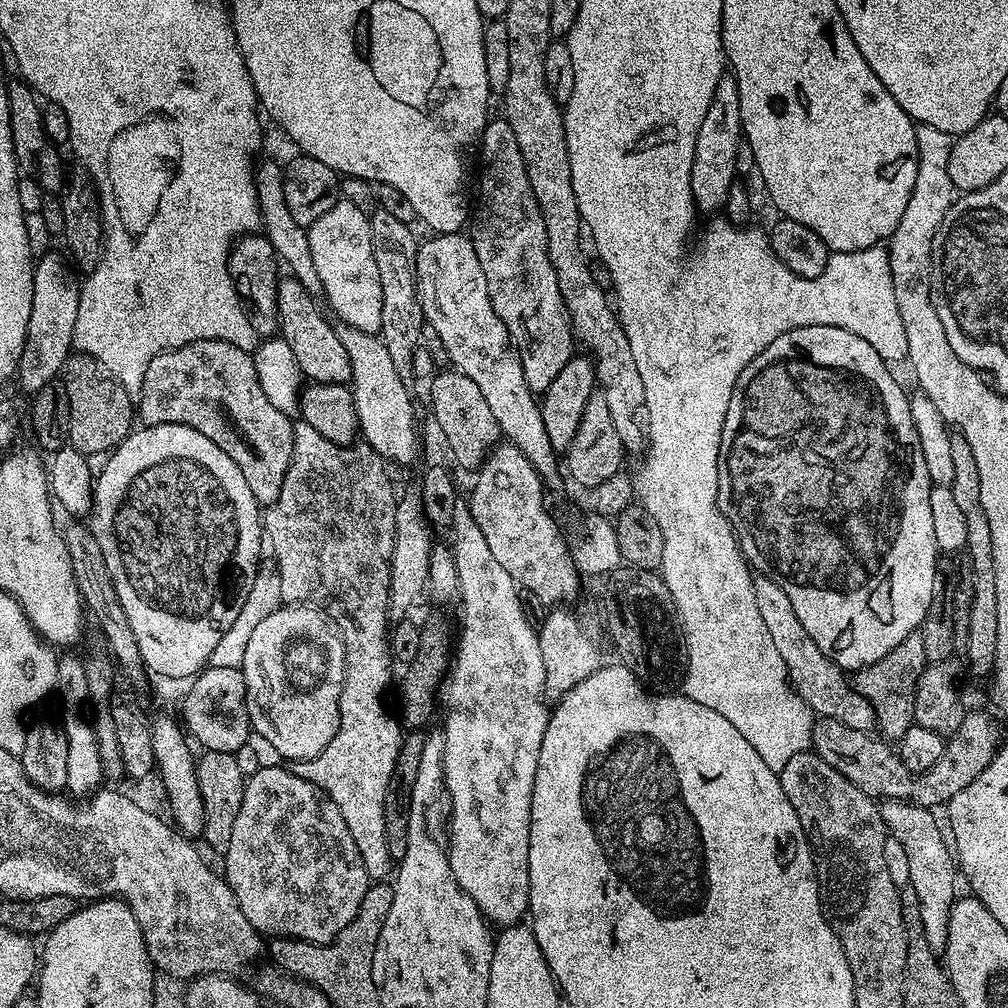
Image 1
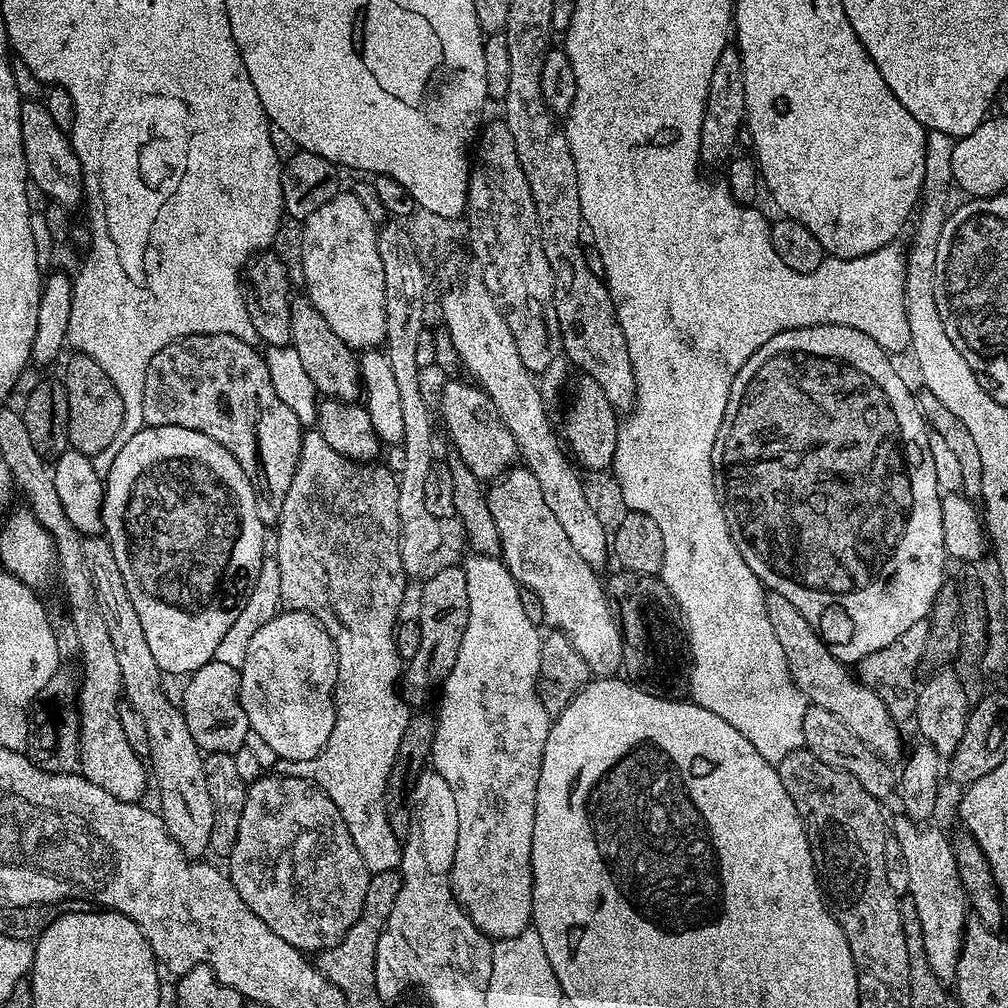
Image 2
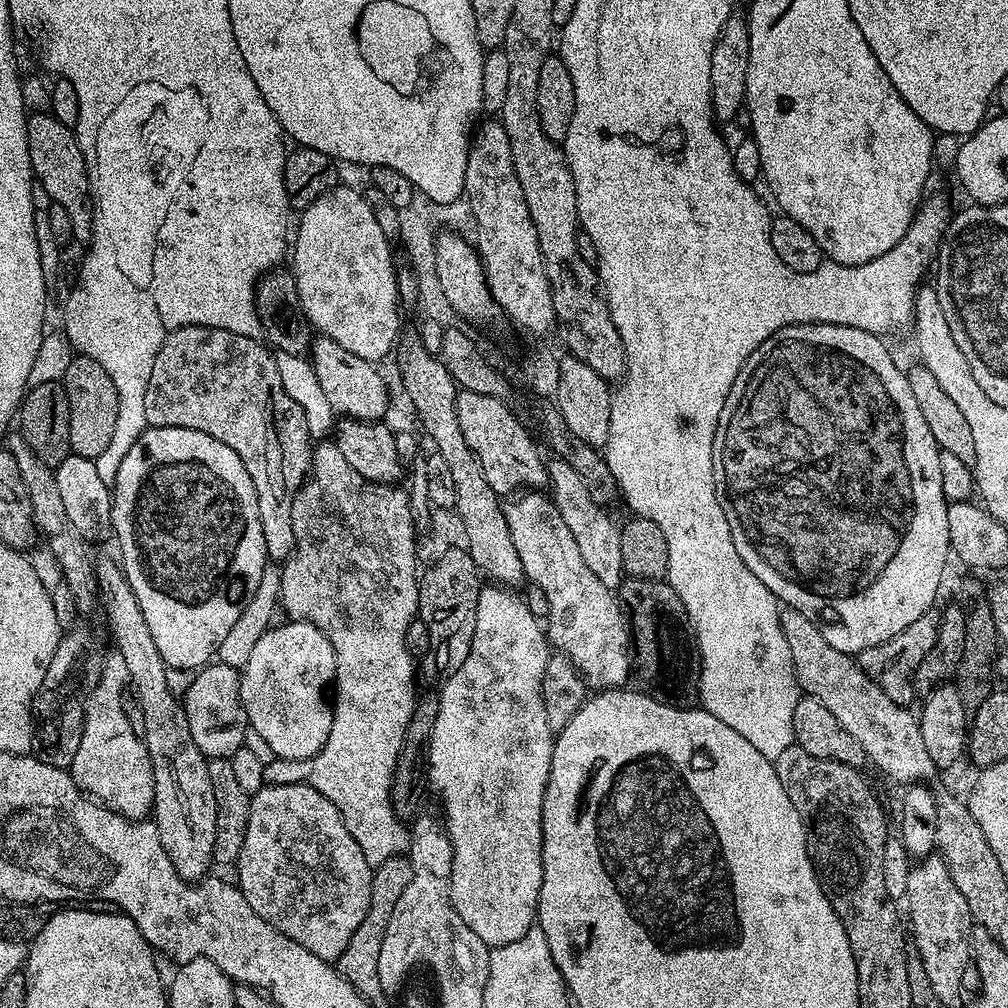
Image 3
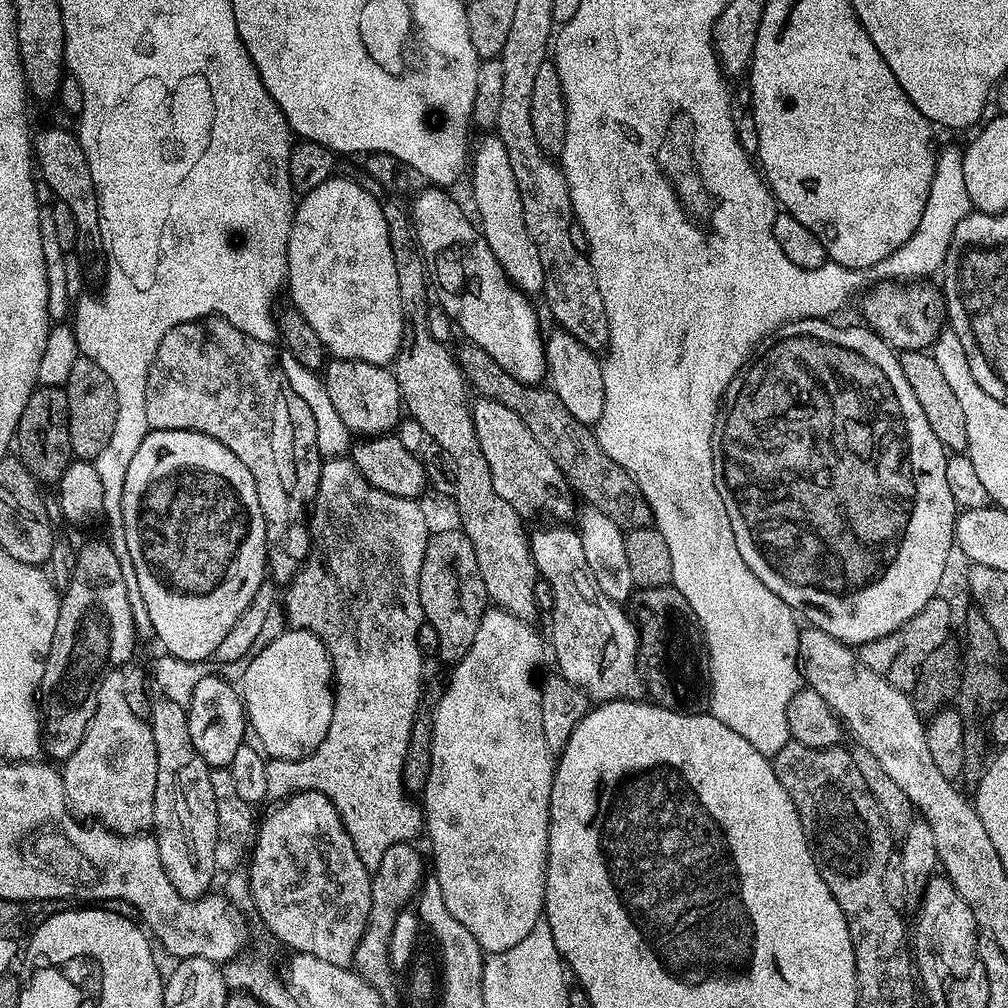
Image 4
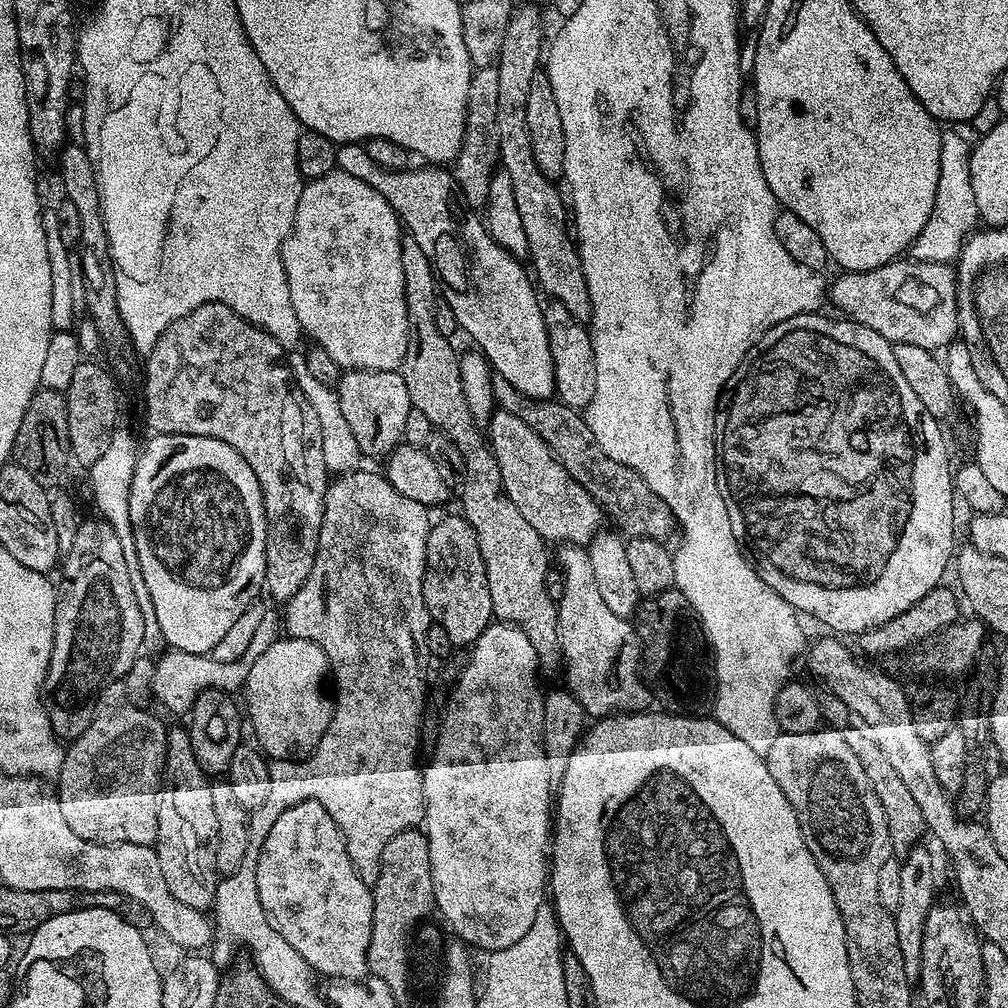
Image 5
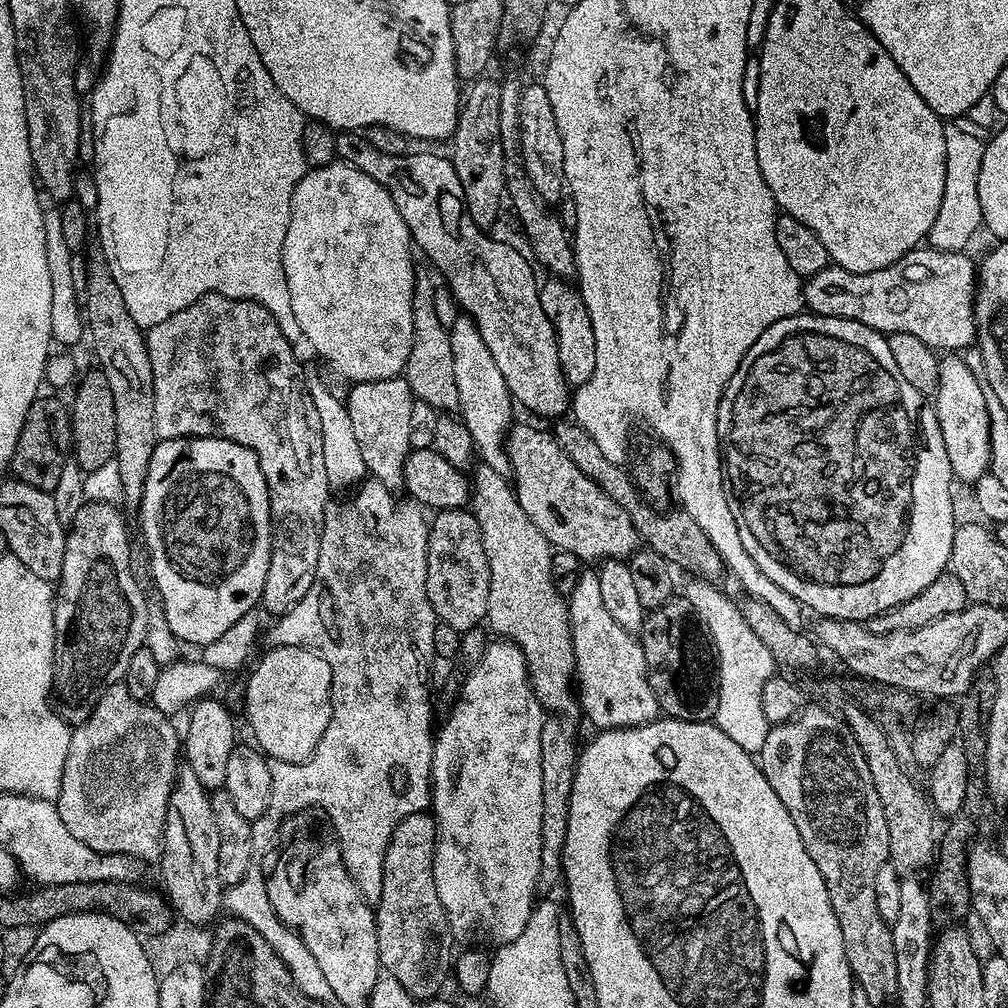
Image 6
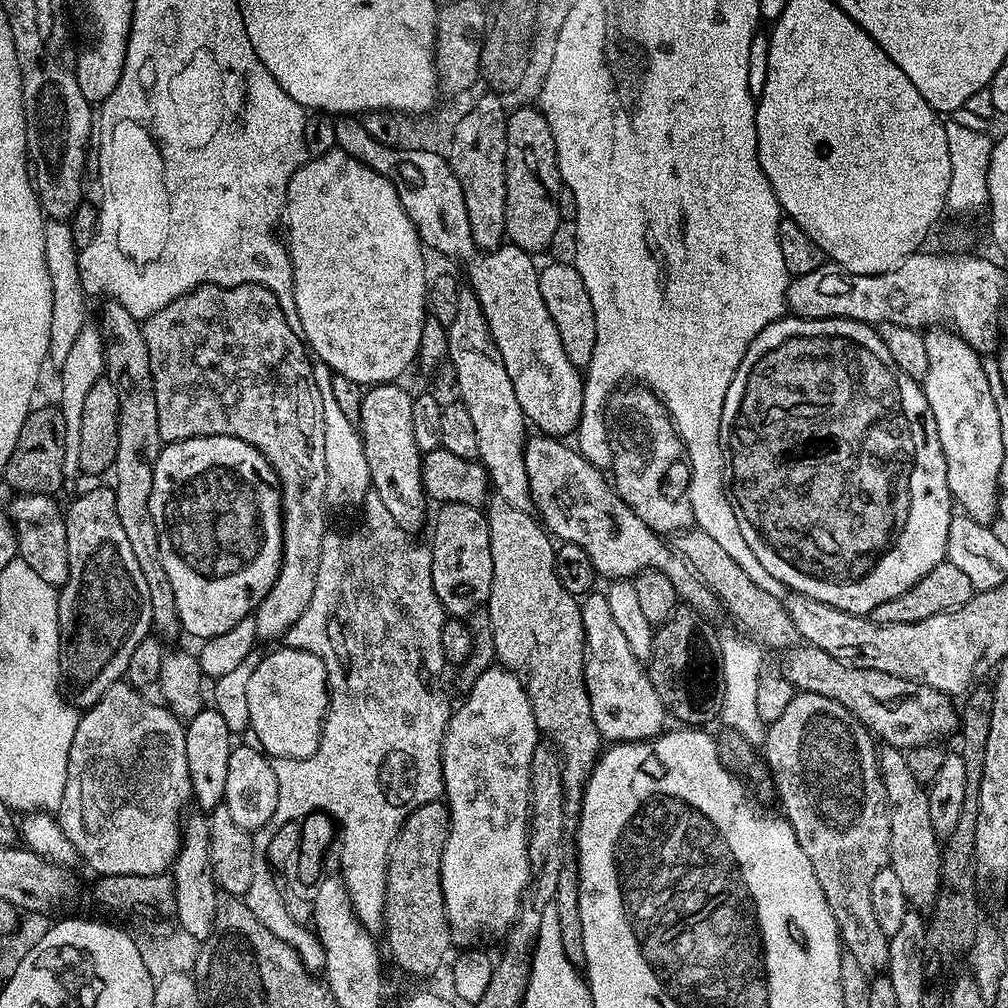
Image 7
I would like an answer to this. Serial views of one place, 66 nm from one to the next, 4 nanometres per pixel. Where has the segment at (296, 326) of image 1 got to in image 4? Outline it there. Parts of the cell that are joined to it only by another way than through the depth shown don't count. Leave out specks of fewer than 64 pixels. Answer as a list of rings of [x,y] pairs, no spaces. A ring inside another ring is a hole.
[[[332,358],[325,363],[322,369],[322,379],[326,394],[330,394],[330,402],[333,404],[334,410],[338,410],[342,422],[346,422],[349,433],[360,438],[383,436],[391,433],[396,425],[400,423],[402,419],[402,401],[398,390],[398,382],[395,375],[385,365],[371,364],[361,360],[337,360]]]

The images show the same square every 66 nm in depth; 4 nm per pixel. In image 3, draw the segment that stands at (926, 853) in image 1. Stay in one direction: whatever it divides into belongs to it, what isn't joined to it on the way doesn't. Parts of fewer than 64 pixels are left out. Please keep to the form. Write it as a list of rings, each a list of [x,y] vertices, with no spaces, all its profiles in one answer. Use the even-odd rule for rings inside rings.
[[[925,856],[912,864],[904,900],[912,919],[910,940],[922,958],[922,966],[926,966],[926,978],[930,978],[934,994],[938,994],[941,1005],[958,1003],[968,984],[975,985],[978,980],[972,959],[974,921],[962,890],[954,886],[954,878],[950,878],[950,870],[941,856]]]

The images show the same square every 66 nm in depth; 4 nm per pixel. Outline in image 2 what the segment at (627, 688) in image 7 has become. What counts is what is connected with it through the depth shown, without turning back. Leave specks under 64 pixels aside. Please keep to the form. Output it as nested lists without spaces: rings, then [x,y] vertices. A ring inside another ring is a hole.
[[[513,466],[508,469],[502,476],[496,477],[491,481],[490,487],[487,489],[488,505],[490,506],[490,514],[494,516],[494,526],[498,526],[498,538],[500,539],[500,556],[504,564],[510,570],[510,574],[516,579],[517,584],[534,590],[538,594],[538,598],[542,600],[542,607],[545,610],[544,619],[548,624],[552,623],[559,631],[567,636],[568,641],[572,643],[574,648],[578,650],[578,654],[582,654],[582,658],[586,658],[588,671],[596,678],[612,678],[617,675],[616,671],[621,671],[624,663],[624,638],[620,635],[620,626],[618,617],[614,611],[613,605],[610,603],[608,593],[602,580],[599,580],[597,569],[591,568],[586,562],[582,562],[582,557],[578,555],[578,550],[574,550],[574,546],[570,546],[570,538],[566,538],[566,533],[562,531],[562,525],[558,523],[558,518],[554,518],[554,513],[550,511],[550,506],[546,506],[546,498],[542,498],[542,486],[538,486],[538,478],[534,478],[534,474],[529,468],[523,466]]]

